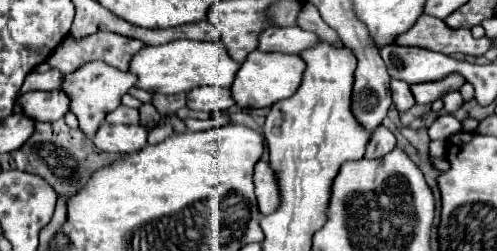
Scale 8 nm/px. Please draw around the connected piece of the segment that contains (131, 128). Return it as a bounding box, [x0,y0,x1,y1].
[94,122,148,154]

